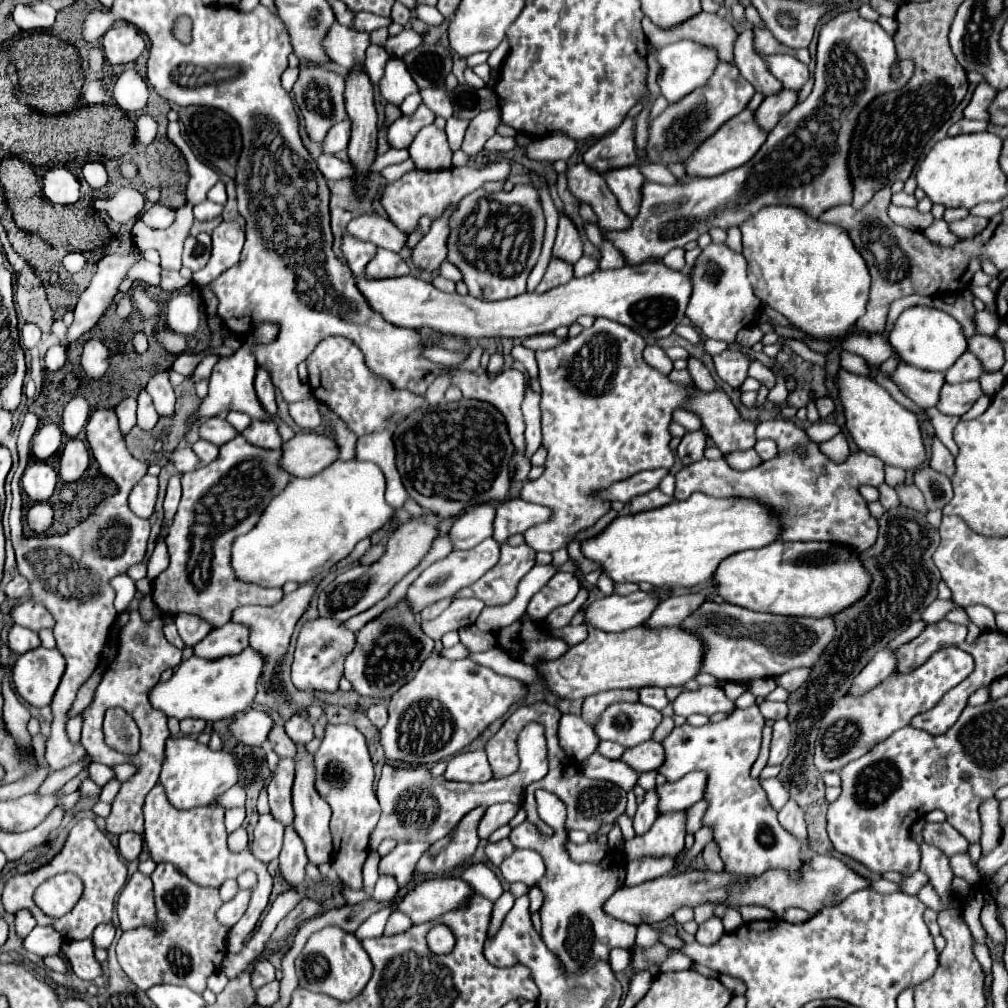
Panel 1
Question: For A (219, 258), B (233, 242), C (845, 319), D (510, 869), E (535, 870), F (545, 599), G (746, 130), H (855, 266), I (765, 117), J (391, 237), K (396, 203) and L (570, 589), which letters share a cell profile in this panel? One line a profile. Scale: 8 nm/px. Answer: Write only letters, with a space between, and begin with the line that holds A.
A B
C H
D E
F L
G
I
J
K

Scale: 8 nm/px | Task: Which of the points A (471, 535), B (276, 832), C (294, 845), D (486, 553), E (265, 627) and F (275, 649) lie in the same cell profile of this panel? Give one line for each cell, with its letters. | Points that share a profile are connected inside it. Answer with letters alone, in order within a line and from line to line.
A
B
C
D
E F

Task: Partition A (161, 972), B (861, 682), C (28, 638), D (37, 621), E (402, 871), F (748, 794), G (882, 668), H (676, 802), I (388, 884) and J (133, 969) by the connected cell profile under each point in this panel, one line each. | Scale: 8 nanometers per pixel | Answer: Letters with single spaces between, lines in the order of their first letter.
A J
B G
C
D
E
F
H
I

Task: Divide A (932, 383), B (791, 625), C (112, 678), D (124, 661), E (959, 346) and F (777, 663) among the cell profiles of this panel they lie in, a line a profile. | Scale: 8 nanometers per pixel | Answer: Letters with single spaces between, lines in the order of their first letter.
A
B F
C D
E

